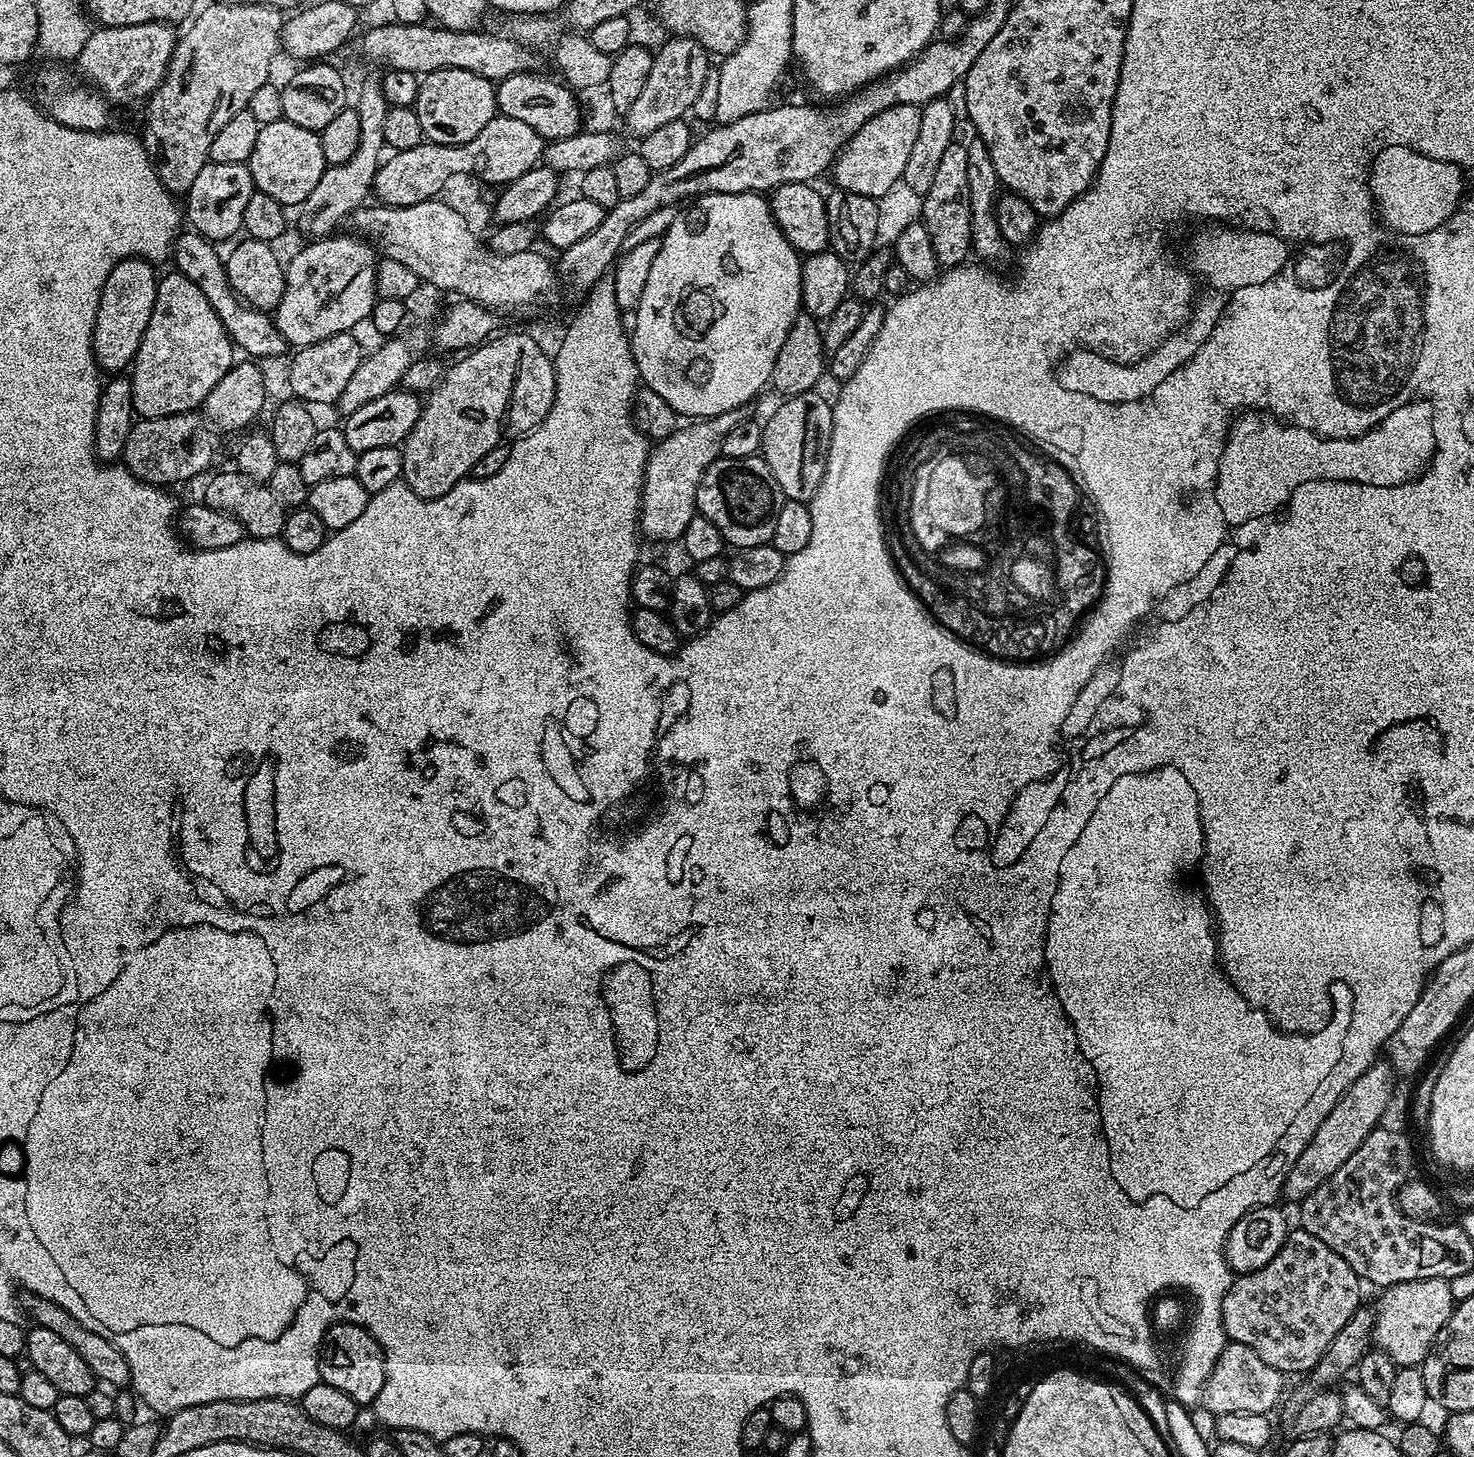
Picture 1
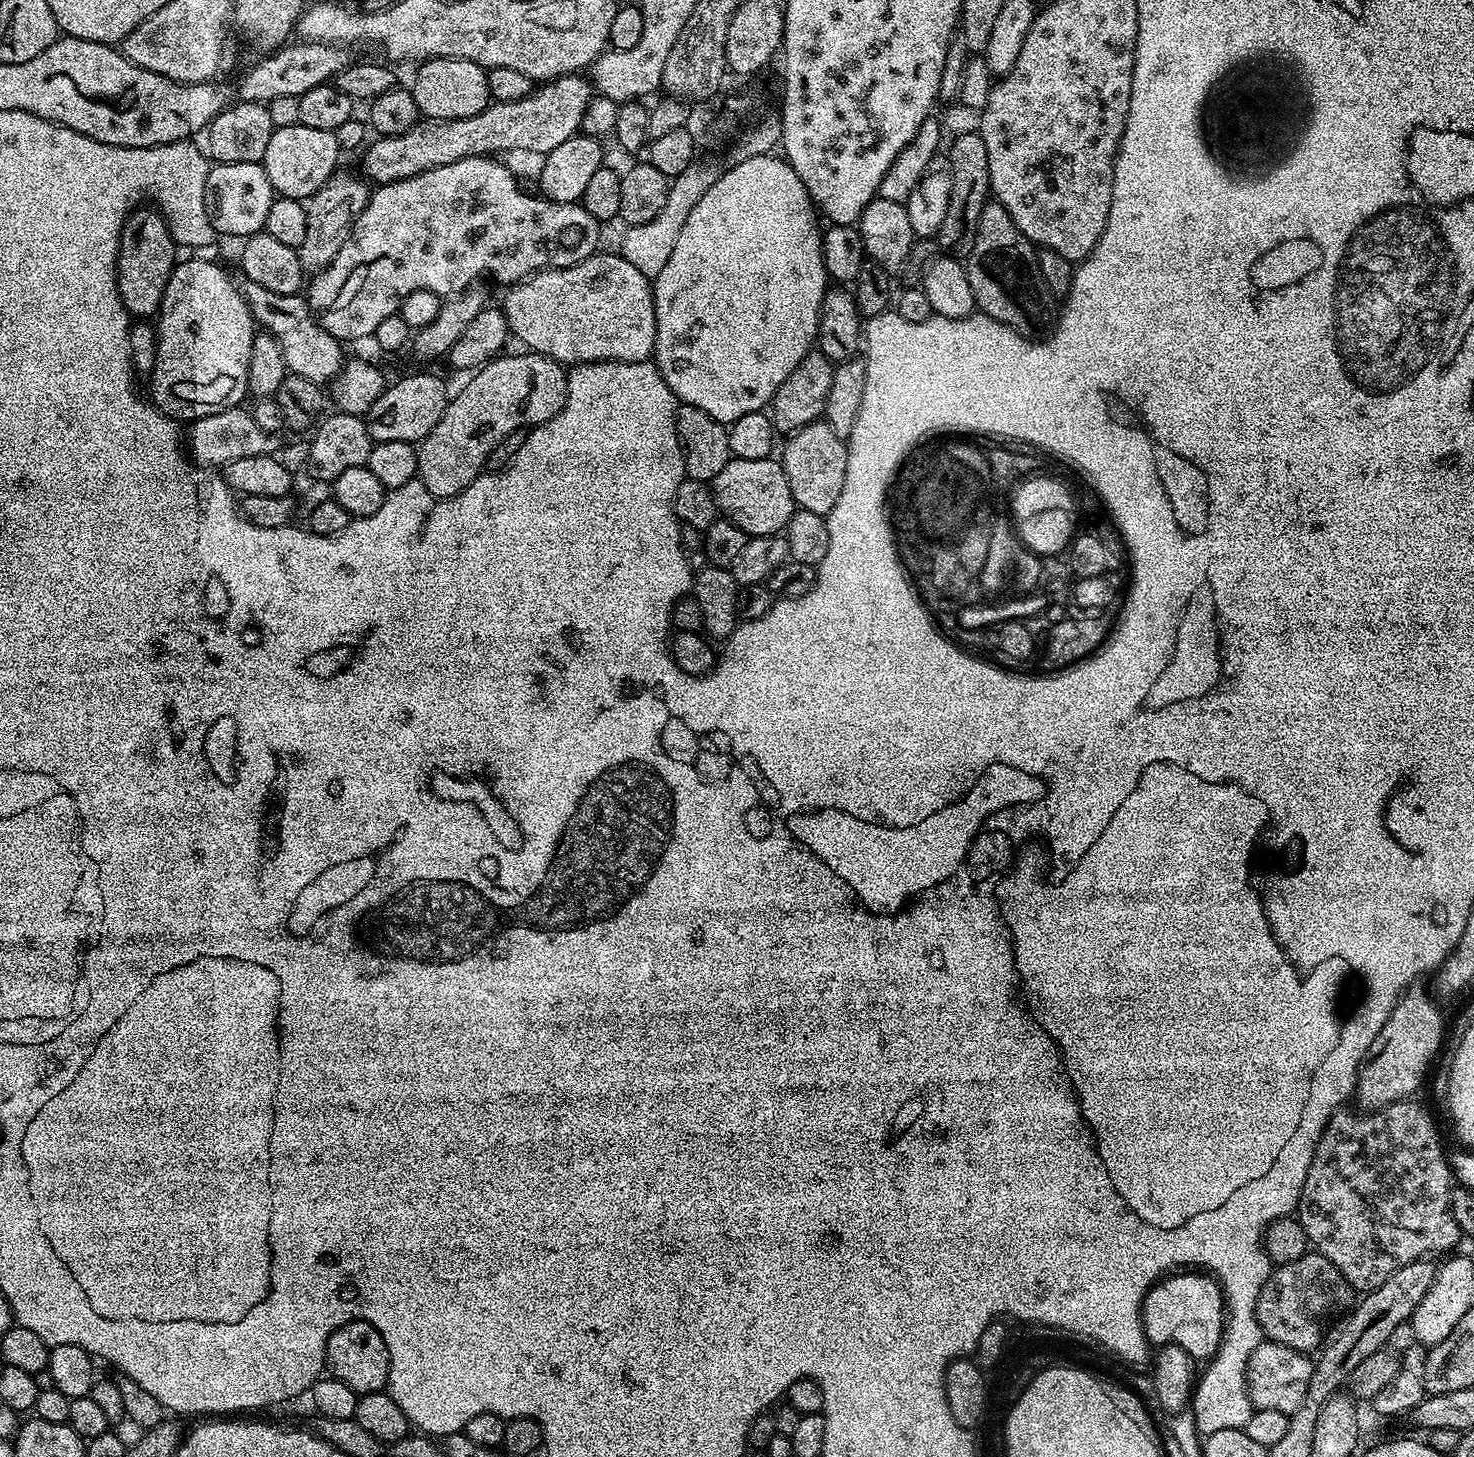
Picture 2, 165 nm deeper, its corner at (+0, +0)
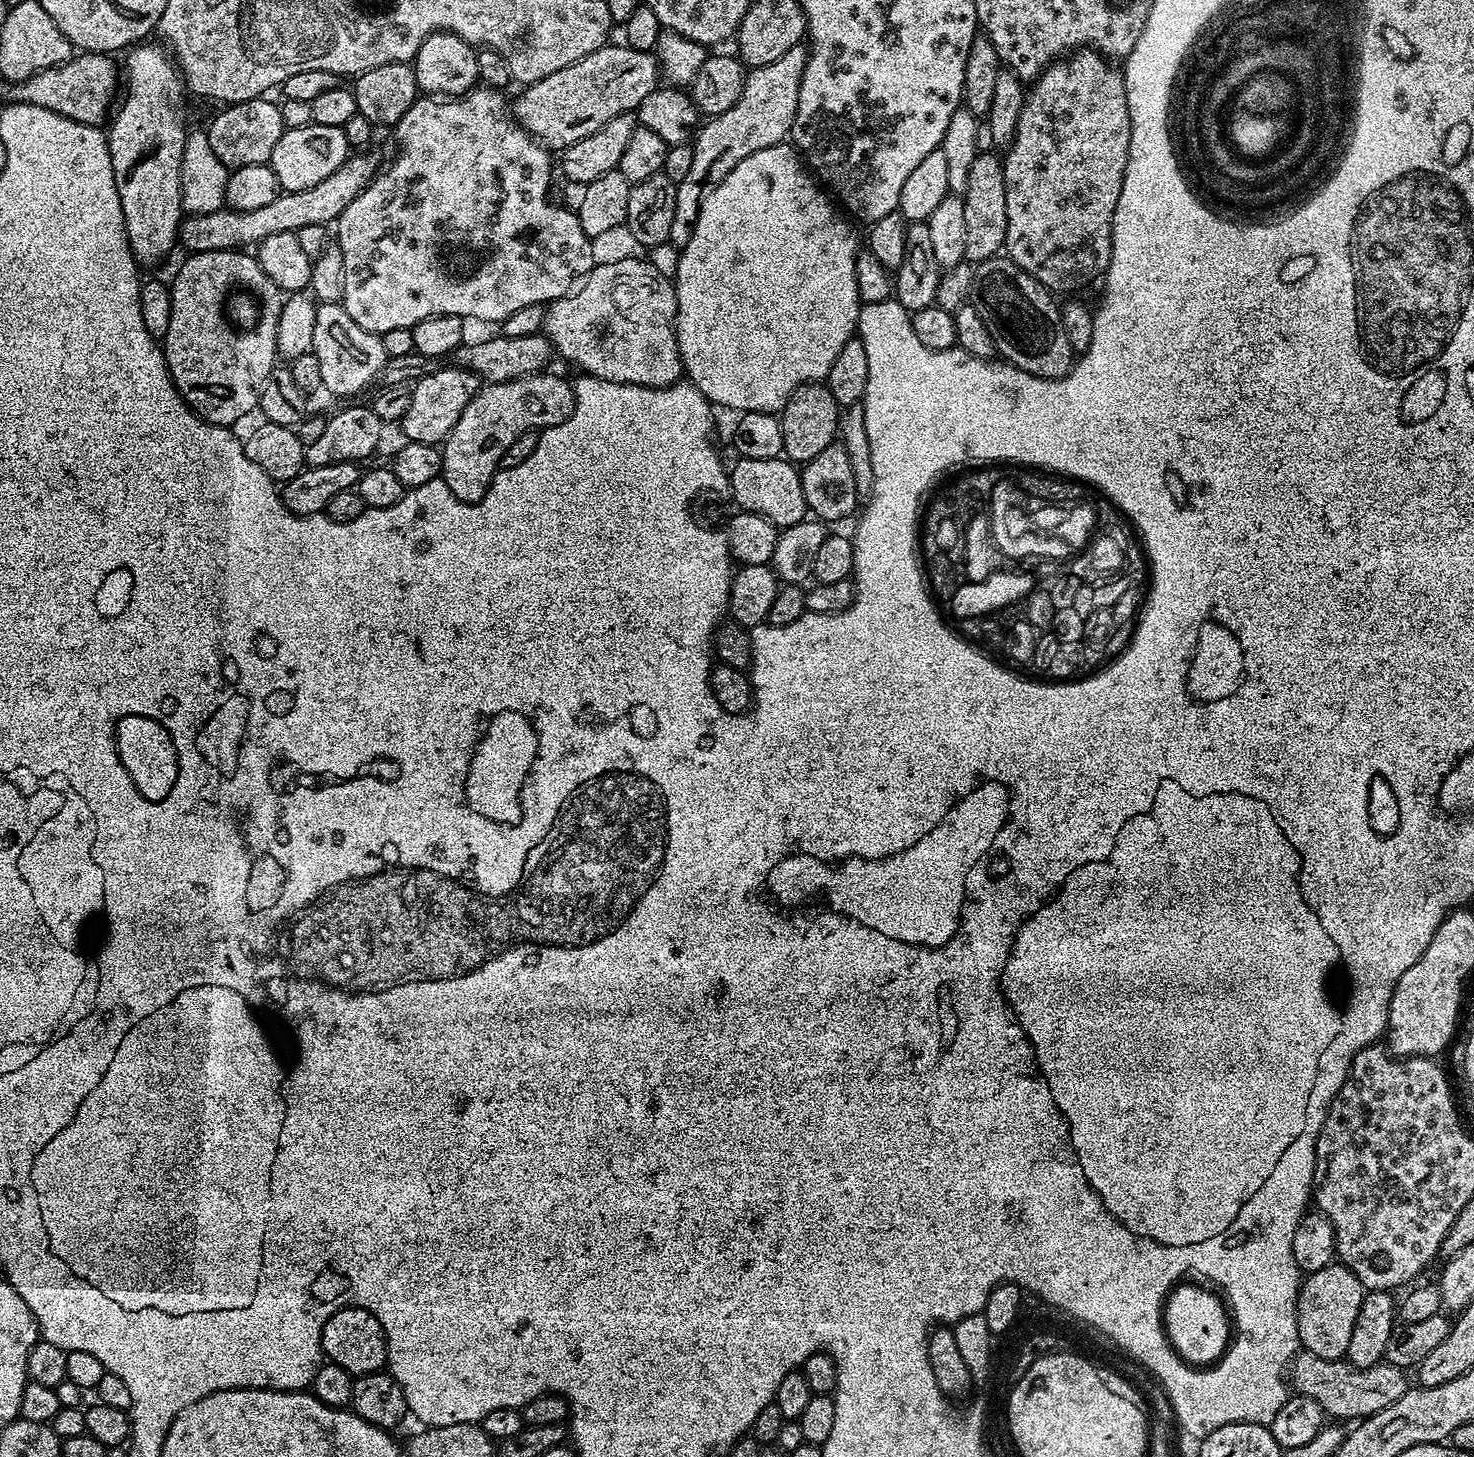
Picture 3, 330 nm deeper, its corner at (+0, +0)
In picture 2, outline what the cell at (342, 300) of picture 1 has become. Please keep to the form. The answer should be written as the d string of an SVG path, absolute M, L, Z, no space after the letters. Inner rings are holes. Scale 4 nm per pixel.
M471 156L462 158L458 162L450 162L446 166L438 166L434 170L426 170L414 178L406 178L398 182L379 185L369 195L368 204L362 210L362 214L357 216L352 223L352 230L349 232L342 250L338 250L338 256L328 268L323 268L321 272L315 273L307 281L306 299L308 308L312 315L316 317L325 330L341 342L348 340L360 340L363 336L371 337L378 330L382 318L390 318L399 313L402 302L414 292L414 290L430 290L438 294L441 298L447 298L453 294L459 294L466 288L471 288L477 283L479 276L489 276L492 280L497 280L503 286L511 286L520 283L521 280L528 279L533 272L542 272L546 268L569 268L575 264L580 264L587 256L596 255L600 244L601 221L596 220L584 209L583 203L559 204L553 200L546 200L539 195L531 196L528 192L516 188L516 176L504 164L499 164L499 159L487 156Z

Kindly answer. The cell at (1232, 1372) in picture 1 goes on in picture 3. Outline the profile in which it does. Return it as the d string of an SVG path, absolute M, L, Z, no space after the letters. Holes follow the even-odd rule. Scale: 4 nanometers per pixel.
M1305 1350L1297 1351L1290 1365L1290 1384L1299 1395L1314 1398L1329 1417L1359 1422L1398 1402L1410 1387L1409 1373L1387 1362L1369 1368L1354 1368L1347 1359L1327 1360Z

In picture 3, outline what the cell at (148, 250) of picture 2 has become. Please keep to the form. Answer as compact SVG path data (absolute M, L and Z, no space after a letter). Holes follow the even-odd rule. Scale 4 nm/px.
M141 42L127 53L128 56L128 72L126 68L126 84L128 80L128 93L115 105L114 111L110 116L110 123L106 128L106 139L108 142L108 153L112 159L112 173L114 174L114 182L118 190L118 198L120 199L120 209L124 215L124 229L126 230L126 238L128 239L128 248L132 251L132 257L135 258L137 265L144 264L160 264L172 252L172 247L177 247L178 237L180 235L180 225L182 217L186 212L184 203L184 191L182 190L182 162L184 161L184 144L188 140L189 129L184 129L184 116L180 113L180 107L184 104L184 96L186 97L186 85L183 76L180 75L180 69L173 57L159 43Z

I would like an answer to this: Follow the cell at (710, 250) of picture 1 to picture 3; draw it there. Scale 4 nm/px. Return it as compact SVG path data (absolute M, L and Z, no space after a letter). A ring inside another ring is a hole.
M788 142L775 144L766 150L758 150L758 154L750 154L750 158L742 158L742 162L738 162L738 166L734 166L734 170L730 170L730 174L726 174L726 178L722 178L722 182L714 185L704 196L698 222L694 226L694 234L690 236L690 242L680 249L674 283L676 341L684 363L684 372L709 404L733 408L736 414L746 412L778 414L786 406L794 390L798 390L803 384L827 381L830 366L834 366L834 358L838 358L842 346L846 346L846 342L850 342L857 335L862 307L856 277L858 245L851 226L836 213L835 207L837 208L837 205L830 199L829 193L813 179L800 153Z

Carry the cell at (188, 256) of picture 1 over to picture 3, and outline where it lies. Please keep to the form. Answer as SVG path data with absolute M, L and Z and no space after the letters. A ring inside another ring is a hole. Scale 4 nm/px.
M317 303L314 314L314 342L312 350L318 358L322 373L323 391L332 396L356 396L363 388L371 386L383 373L385 354L380 336L362 330L350 314L346 314L343 303Z

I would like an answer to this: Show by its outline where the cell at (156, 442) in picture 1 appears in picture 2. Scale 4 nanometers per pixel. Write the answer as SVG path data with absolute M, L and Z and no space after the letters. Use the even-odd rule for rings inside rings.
M237 406L191 421L186 428L186 448L197 465L223 466L236 461L237 458L276 456L286 443L285 437L282 437L280 432L262 430L262 426L254 422L247 407Z

